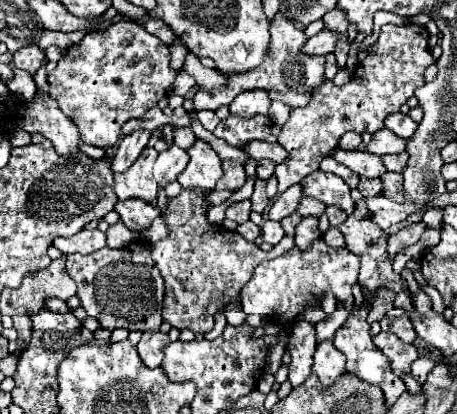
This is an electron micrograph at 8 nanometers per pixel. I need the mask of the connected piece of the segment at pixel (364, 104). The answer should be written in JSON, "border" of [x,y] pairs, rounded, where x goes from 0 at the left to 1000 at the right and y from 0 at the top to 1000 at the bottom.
{"border":[[[842,58],[834,68],[834,87],[821,106],[816,121],[803,121],[803,140],[794,150],[781,155],[772,188],[751,203],[751,208],[733,208],[724,193],[711,193],[698,213],[685,217],[685,232],[676,242],[672,256],[637,266],[632,290],[619,300],[615,324],[611,324],[611,348],[632,367],[632,386],[624,386],[624,396],[611,396],[602,406],[602,425],[611,435],[611,469],[619,459],[628,459],[641,444],[654,444],[676,415],[698,406],[698,386],[711,377],[711,367],[729,362],[737,353],[737,338],[772,314],[772,319],[825,319],[829,309],[838,309],[838,290],[860,275],[873,271],[873,261],[904,232],[904,222],[926,208],[926,174],[930,164],[943,159],[943,126],[934,111],[934,68],[917,63],[917,58]]]}

